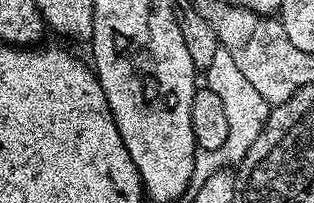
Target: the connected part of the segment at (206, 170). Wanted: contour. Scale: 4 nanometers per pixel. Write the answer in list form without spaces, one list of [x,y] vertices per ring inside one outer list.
[[[221,48],[214,51],[214,60],[210,62],[210,67],[206,70],[206,77],[208,77],[207,89],[214,91],[214,95],[222,99],[222,107],[226,110],[227,134],[226,143],[222,143],[222,147],[218,147],[216,151],[201,149],[197,152],[192,172],[192,185],[196,187],[216,172],[225,167],[235,166],[243,159],[246,151],[254,147],[254,139],[258,139],[258,135],[264,129],[270,112],[268,101],[262,99],[262,95],[258,95],[258,90],[247,81],[246,75],[238,71],[234,59],[230,59],[230,51]]]

